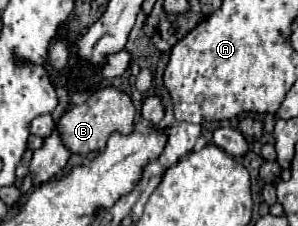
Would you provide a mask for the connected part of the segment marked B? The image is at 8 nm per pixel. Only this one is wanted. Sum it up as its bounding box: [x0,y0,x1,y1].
[57,88,135,154]

